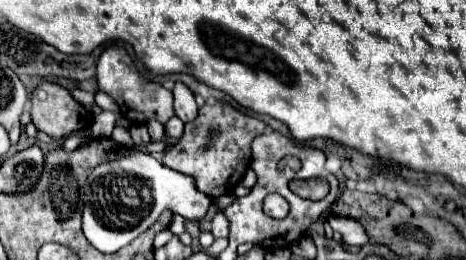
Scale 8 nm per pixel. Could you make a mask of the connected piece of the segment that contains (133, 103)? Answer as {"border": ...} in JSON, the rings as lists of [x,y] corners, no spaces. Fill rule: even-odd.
{"border":[[[110,45],[100,55],[98,67],[96,67],[96,83],[98,83],[98,91],[104,91],[106,95],[110,95],[120,105],[122,115],[126,119],[130,119],[134,125],[146,125],[154,117],[158,117],[158,121],[164,125],[168,119],[174,117],[172,93],[154,81],[146,81],[136,71],[136,67],[134,67],[134,63],[124,47]]]}

